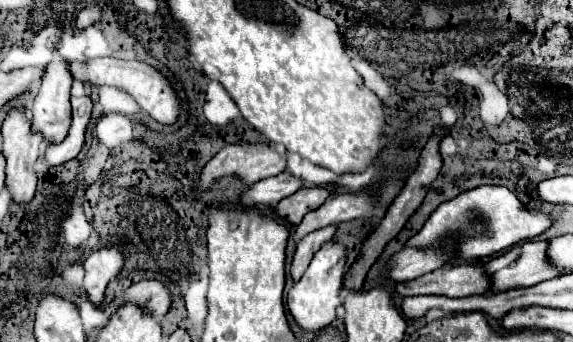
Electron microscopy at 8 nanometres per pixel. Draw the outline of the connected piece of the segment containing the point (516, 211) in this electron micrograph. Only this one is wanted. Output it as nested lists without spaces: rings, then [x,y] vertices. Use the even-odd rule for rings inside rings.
[[[480,186],[460,194],[458,198],[440,204],[440,208],[428,218],[424,228],[410,238],[408,246],[436,246],[450,232],[464,232],[458,242],[458,258],[484,258],[502,252],[522,240],[532,240],[552,226],[552,218],[540,210],[528,210],[514,192],[504,186]],[[472,212],[482,214],[484,222],[472,222]]]

